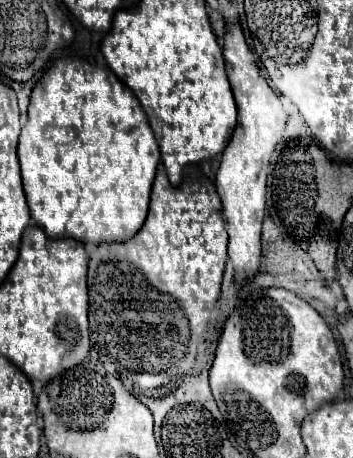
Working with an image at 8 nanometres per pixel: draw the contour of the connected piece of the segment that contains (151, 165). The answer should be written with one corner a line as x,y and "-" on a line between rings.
59,57
31,91
29,119
21,129
17,153
31,217
49,237
71,235
83,243
127,241
143,225
159,163
159,145
135,93
109,67
97,67
77,57

